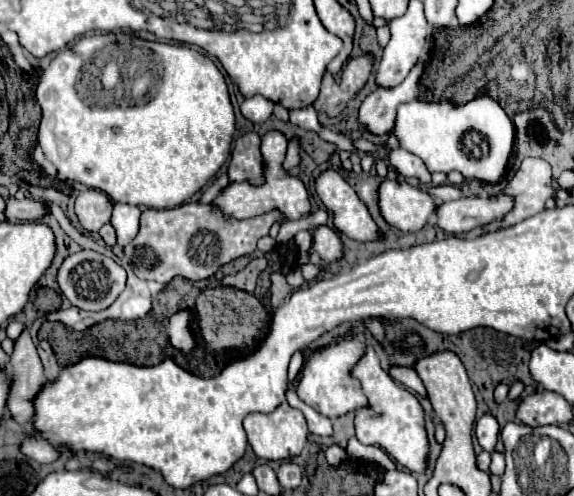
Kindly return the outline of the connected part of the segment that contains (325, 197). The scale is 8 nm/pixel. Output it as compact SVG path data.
M326 171L316 179L316 193L322 205L334 213L336 229L356 241L372 241L378 227L372 221L366 205L358 199L356 191L336 171Z

